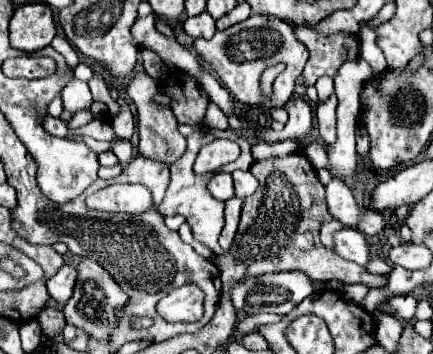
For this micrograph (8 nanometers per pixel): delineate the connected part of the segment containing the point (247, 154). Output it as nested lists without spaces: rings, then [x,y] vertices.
[[[201,125],[201,127],[197,127],[197,129],[187,137],[187,151],[185,151],[185,155],[181,157],[181,161],[177,161],[177,163],[173,163],[173,165],[169,167],[169,169],[171,169],[171,183],[169,183],[169,187],[167,187],[165,199],[163,199],[163,203],[159,205],[159,209],[161,209],[163,215],[177,215],[177,213],[183,215],[183,217],[187,219],[187,223],[193,227],[193,235],[195,235],[199,241],[203,241],[215,255],[225,255],[225,251],[223,251],[221,245],[219,245],[219,235],[221,235],[221,229],[223,229],[223,223],[225,223],[225,219],[223,219],[225,203],[217,201],[217,199],[209,193],[209,189],[207,189],[209,177],[197,177],[197,175],[193,175],[193,161],[195,161],[199,149],[201,149],[203,145],[207,145],[209,141],[219,139],[219,137],[231,139],[231,141],[235,141],[235,143],[241,147],[239,159],[222,167],[222,171],[232,173],[235,169],[250,169],[251,163],[253,163],[253,155],[251,155],[251,143],[249,143],[245,137],[237,135],[233,129],[219,131],[219,129],[211,129],[211,127]]]

